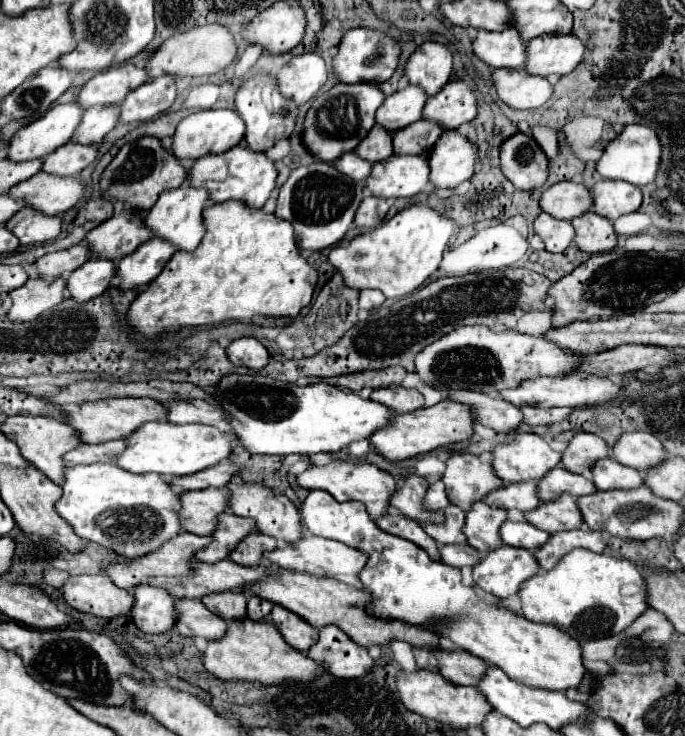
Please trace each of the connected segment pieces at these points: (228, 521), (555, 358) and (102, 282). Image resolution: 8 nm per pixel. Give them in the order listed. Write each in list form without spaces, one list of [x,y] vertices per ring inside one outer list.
[[[222,513],[218,515],[216,531],[210,535],[210,545],[196,551],[194,559],[204,563],[216,563],[226,559],[234,549],[234,543],[238,543],[238,539],[242,539],[242,535],[248,535],[250,531],[256,531],[254,521],[246,517],[236,517],[232,513]]]
[[[460,327],[418,353],[416,373],[422,381],[434,385],[436,389],[470,389],[490,395],[502,387],[516,387],[524,379],[572,373],[578,359],[578,355],[574,357],[564,353],[558,345],[546,341],[544,337],[532,337],[506,329]]]
[[[88,259],[82,267],[74,269],[68,277],[68,291],[74,299],[90,301],[102,295],[112,277],[116,275],[116,263],[110,259]]]

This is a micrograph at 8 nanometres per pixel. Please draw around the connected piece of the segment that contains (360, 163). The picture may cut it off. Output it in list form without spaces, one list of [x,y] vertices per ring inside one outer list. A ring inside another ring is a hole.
[[[354,151],[348,153],[348,155],[342,155],[336,161],[336,167],[338,167],[338,171],[342,171],[348,177],[358,179],[358,181],[368,179],[370,177],[370,171],[372,171],[372,163],[366,161],[366,159],[360,159],[360,155],[356,155]]]

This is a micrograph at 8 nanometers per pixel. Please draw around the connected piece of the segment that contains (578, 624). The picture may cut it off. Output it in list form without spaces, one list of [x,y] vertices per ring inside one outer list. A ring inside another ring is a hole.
[[[586,549],[566,553],[554,569],[538,571],[524,581],[518,589],[518,599],[526,619],[550,623],[578,643],[622,633],[648,607],[644,579],[636,563]]]

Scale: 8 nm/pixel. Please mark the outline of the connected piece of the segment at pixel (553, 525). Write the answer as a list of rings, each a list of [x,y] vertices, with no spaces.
[[[562,493],[552,503],[540,503],[536,509],[524,513],[526,521],[534,527],[554,533],[564,529],[578,529],[582,525],[582,515],[578,511],[576,499],[568,493]]]

